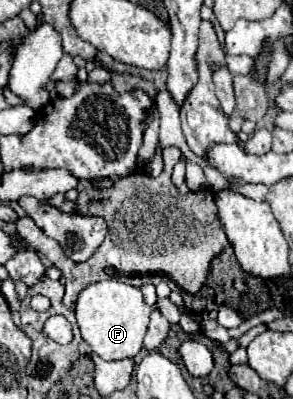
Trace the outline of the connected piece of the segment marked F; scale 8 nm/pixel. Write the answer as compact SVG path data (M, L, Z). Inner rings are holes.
M113 278L85 288L75 302L75 314L83 340L97 356L101 356L103 360L125 360L135 358L143 348L151 306L145 304L139 288Z

